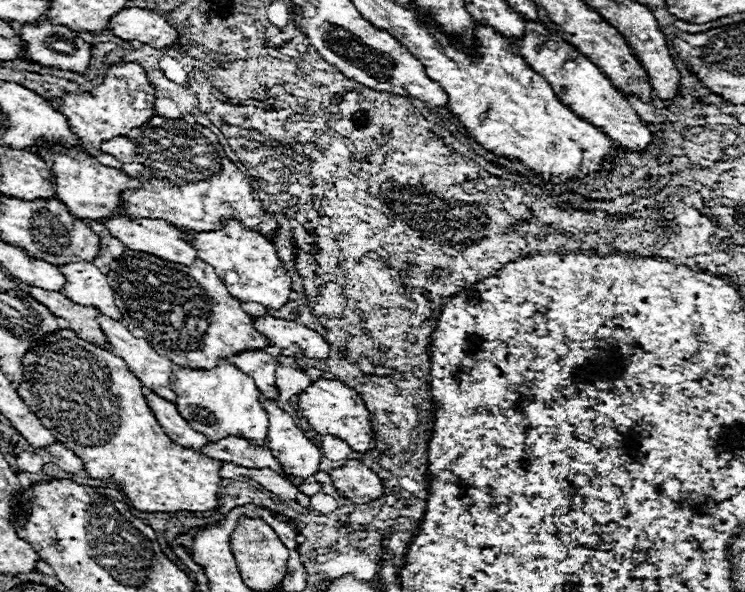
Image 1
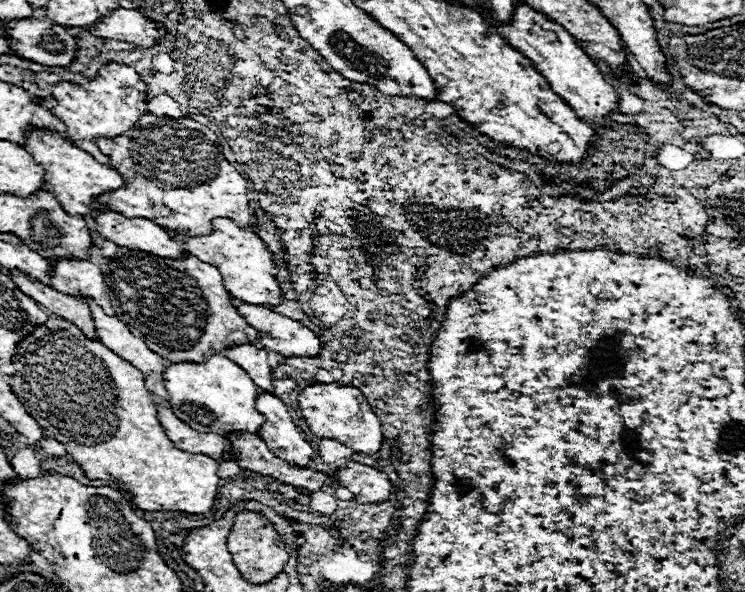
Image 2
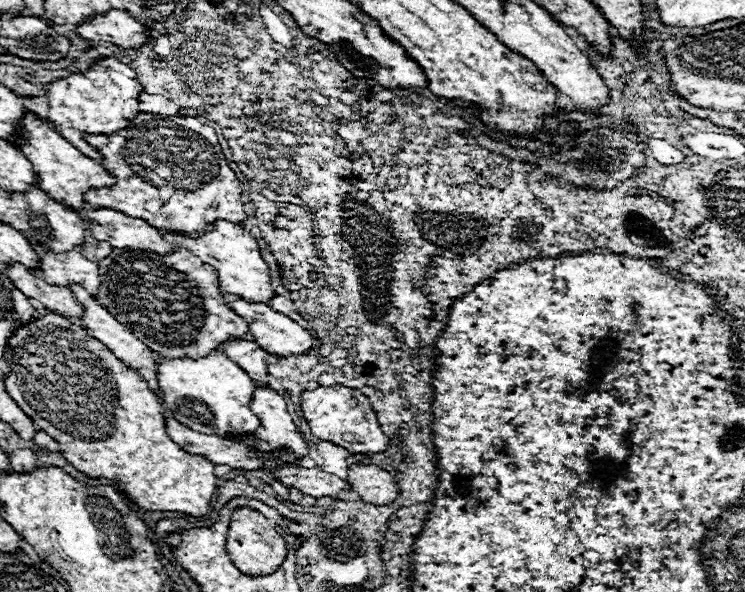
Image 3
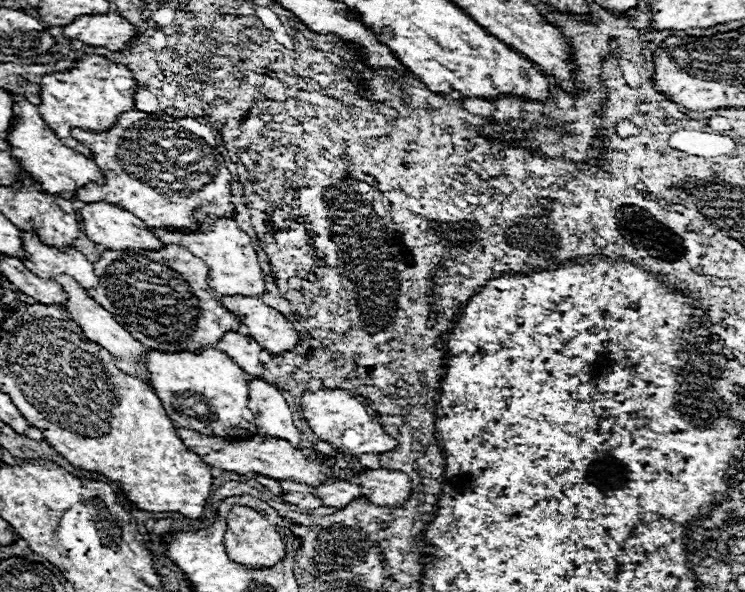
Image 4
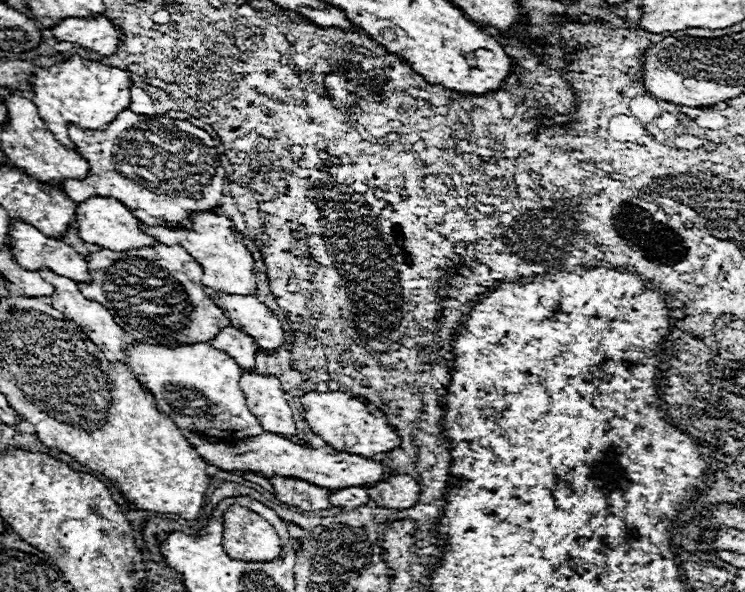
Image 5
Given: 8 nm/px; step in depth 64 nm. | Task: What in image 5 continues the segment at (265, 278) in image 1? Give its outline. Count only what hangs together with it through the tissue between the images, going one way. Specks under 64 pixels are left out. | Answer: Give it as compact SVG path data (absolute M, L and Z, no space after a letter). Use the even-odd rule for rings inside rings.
M198 212L194 214L194 226L190 230L186 228L166 228L166 226L146 226L140 224L140 230L150 234L162 244L180 244L184 250L194 256L202 268L204 276L202 282L206 288L212 288L216 292L232 292L232 294L256 294L256 270L254 270L254 258L250 250L244 246L244 236L238 234L232 220L210 214L210 212Z

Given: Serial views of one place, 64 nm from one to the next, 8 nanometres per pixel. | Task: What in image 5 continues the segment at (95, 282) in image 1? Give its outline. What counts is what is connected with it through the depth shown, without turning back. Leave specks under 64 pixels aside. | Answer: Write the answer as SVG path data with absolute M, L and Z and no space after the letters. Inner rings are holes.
M12 220L10 236L12 236L12 254L22 268L28 268L32 272L38 272L40 268L48 268L48 270L52 270L60 276L68 276L76 282L92 280L90 272L88 272L88 262L82 258L82 254L78 254L72 246L64 244L62 240L52 240L52 238L44 236L40 230L36 230L34 226L18 222L18 220Z

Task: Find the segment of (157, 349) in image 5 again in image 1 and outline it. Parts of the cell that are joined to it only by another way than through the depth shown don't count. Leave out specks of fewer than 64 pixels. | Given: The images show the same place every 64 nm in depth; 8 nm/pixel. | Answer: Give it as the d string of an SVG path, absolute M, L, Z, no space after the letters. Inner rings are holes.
M222 360L212 370L202 368L182 368L174 372L172 376L174 392L176 392L176 408L180 410L180 416L188 420L188 424L208 436L210 440L220 440L226 436L244 436L246 440L252 440L252 444L266 446L268 440L268 414L264 412L260 404L260 390L256 388L254 380L238 370L236 366Z

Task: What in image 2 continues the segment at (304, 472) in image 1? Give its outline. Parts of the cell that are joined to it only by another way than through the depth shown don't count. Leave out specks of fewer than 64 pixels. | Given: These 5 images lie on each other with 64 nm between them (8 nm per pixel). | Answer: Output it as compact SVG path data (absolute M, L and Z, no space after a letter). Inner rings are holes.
M262 392L256 400L256 408L266 416L260 438L268 444L270 452L296 468L310 468L316 450L302 438L302 432L298 432L298 428L294 426L282 400L268 392Z

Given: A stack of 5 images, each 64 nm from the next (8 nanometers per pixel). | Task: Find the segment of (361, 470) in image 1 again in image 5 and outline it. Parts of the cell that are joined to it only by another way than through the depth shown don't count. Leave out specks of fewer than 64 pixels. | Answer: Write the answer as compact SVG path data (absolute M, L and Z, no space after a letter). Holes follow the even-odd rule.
M396 474L392 480L380 480L380 484L372 484L372 488L366 488L366 492L378 506L394 510L410 508L418 500L418 484L408 474Z

